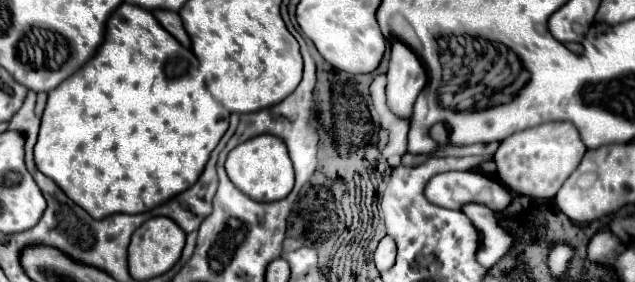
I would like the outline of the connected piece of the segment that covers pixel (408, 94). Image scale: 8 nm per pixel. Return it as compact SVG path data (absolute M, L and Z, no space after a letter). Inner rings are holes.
M392 40L392 58L388 68L386 102L392 114L410 120L416 96L426 84L426 72L418 56L402 42Z

